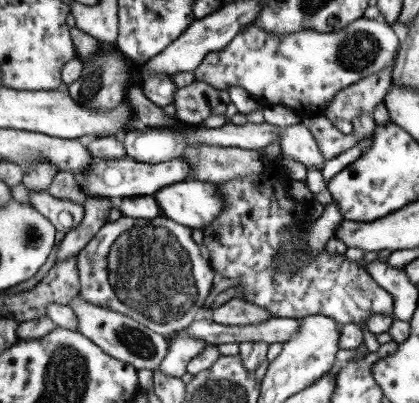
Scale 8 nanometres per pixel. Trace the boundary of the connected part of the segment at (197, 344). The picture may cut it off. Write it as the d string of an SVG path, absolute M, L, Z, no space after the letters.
M186 329L174 332L170 338L167 339L166 353L160 365L157 367L163 374L167 374L171 377L179 378L186 372L187 363L196 357L203 349L206 349L208 345L213 345L205 342L205 340L197 340L191 335L186 333Z

